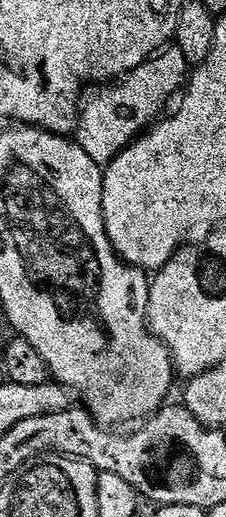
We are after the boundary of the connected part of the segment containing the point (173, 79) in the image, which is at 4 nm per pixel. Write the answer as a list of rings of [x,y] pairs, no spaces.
[[[167,46],[117,82],[85,97],[80,108],[76,143],[99,166],[111,164],[123,150],[143,135],[167,111],[166,103],[183,91],[188,80],[188,61],[176,46]]]

